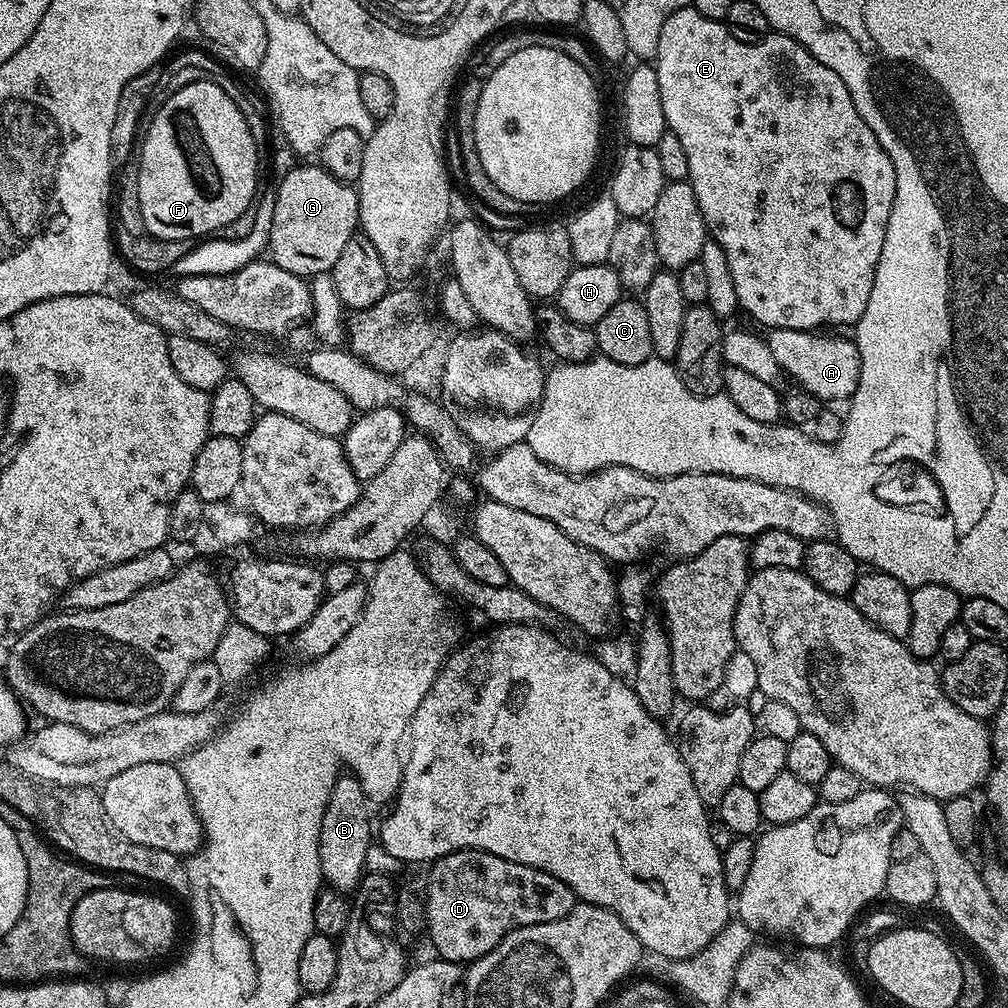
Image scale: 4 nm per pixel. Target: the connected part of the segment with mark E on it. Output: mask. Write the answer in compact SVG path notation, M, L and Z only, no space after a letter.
M691 6L666 18L662 38L658 38L654 67L658 74L658 90L662 94L662 114L666 114L668 123L667 131L682 142L686 162L690 165L687 181L692 185L694 198L698 198L698 210L708 227L709 237L722 246L726 262L730 262L730 275L734 278L734 291L738 293L740 308L748 311L758 323L765 324L768 330L785 328L810 332L827 329L824 328L827 324L855 326L866 310L866 302L870 302L870 290L874 286L890 210L894 206L896 175L886 150L882 150L878 138L874 138L874 130L862 122L862 114L858 114L854 98L850 98L850 90L846 90L846 82L842 82L830 66L822 66L822 62L818 62L818 58L814 58L814 54L807 52L794 38L769 34L757 44L738 42L738 38L730 34L727 24L705 18Z

